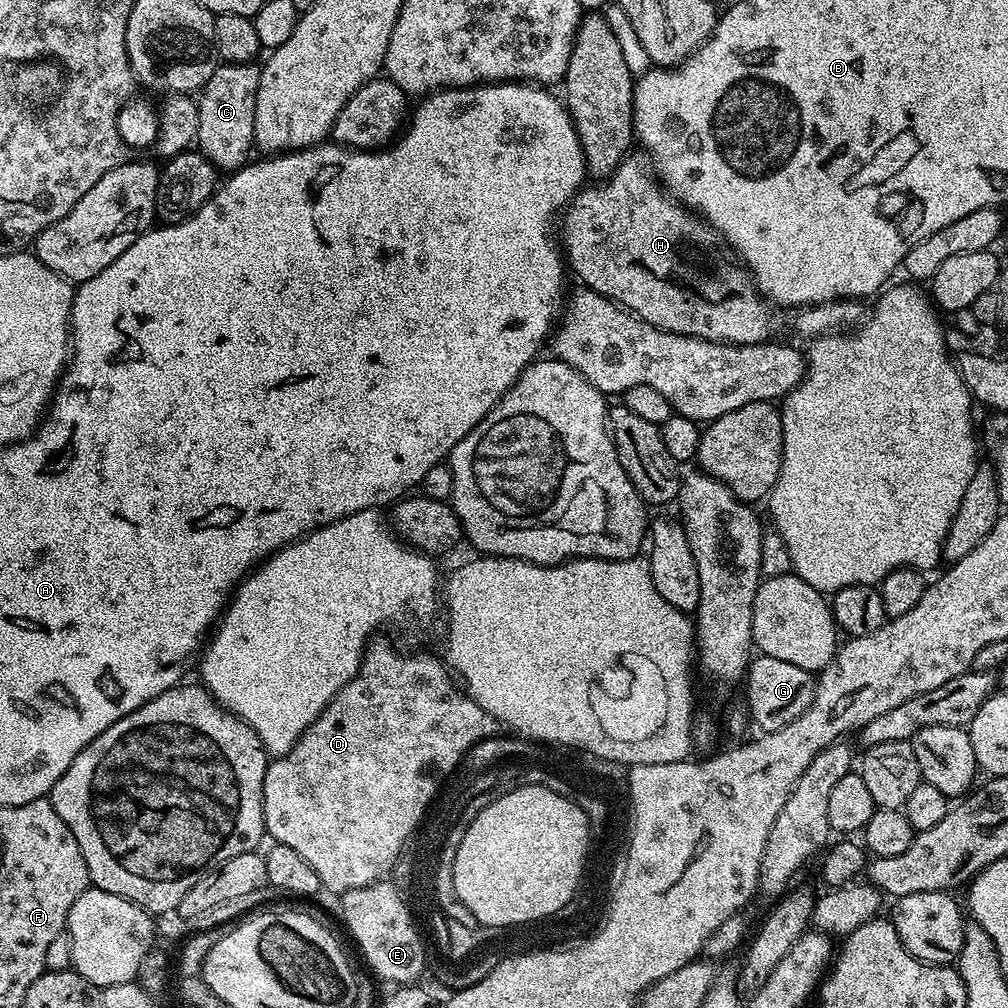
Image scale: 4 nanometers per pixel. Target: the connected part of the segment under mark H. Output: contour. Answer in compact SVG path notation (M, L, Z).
M629 155L601 188L584 186L572 197L558 224L558 240L567 267L580 275L583 287L592 288L655 328L719 344L771 341L777 315L773 305L757 292L751 275L727 251L719 252L719 232L675 199L654 175L649 161L644 160Z

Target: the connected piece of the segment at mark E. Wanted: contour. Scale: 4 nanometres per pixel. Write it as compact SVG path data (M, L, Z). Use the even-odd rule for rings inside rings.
M377 882L350 890L339 897L340 916L349 934L356 939L365 962L372 967L374 975L389 980L392 986L419 981L424 972L424 944L416 933L412 912L400 895L401 889L395 883Z

